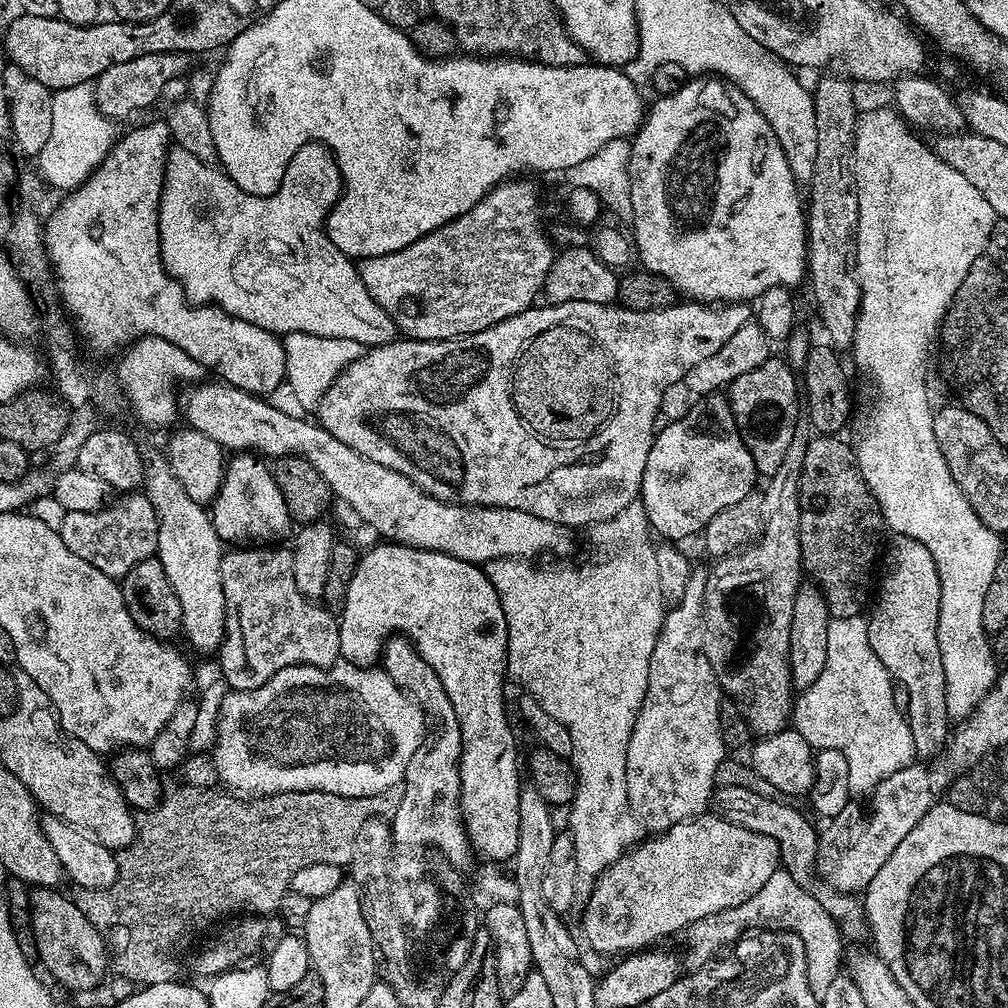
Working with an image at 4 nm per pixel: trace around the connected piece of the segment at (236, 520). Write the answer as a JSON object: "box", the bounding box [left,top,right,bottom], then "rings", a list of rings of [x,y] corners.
{"box":[210,454,294,546],"rings":[[[236,454],[227,461],[224,480],[210,505],[210,515],[214,530],[221,541],[232,543],[229,545],[258,546],[263,542],[279,541],[276,540],[279,536],[293,531],[294,521],[286,510],[282,490],[278,490],[274,482],[271,467],[263,462],[256,454]]]}

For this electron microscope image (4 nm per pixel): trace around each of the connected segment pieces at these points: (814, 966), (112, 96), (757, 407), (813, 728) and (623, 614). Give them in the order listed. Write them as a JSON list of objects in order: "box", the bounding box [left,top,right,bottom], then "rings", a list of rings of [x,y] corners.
[{"box":[686,870,846,997],"rings":[[[777,870],[770,874],[766,886],[752,895],[747,902],[738,906],[730,906],[730,910],[718,910],[718,914],[710,914],[698,922],[689,924],[686,929],[688,935],[688,960],[693,969],[703,968],[708,959],[716,951],[729,947],[726,936],[733,936],[739,941],[745,934],[753,930],[764,930],[775,925],[777,929],[798,934],[802,938],[802,946],[806,950],[806,974],[810,990],[815,996],[824,997],[826,990],[830,990],[830,982],[841,975],[842,959],[846,948],[843,948],[842,933],[839,926],[825,912],[820,911],[820,903],[816,901],[811,891],[800,892],[801,885],[787,870]]]},{"box":[94,52,189,122],"rings":[[[159,52],[134,58],[130,62],[118,62],[118,66],[110,66],[94,81],[96,108],[113,122],[120,122],[123,116],[132,116],[143,108],[148,108],[160,96],[160,91],[175,76],[187,77],[189,57],[182,52]]]},{"box":[726,358,802,478],"rings":[[[770,358],[758,370],[750,370],[750,374],[742,374],[726,389],[728,407],[732,409],[738,430],[742,434],[742,442],[746,442],[746,450],[750,450],[750,458],[754,458],[754,466],[761,477],[770,478],[786,462],[786,450],[798,439],[796,423],[802,420],[802,392],[798,387],[798,376],[783,359]]]},{"box":[791,628,916,793],"rings":[[[828,628],[826,634],[826,666],[822,666],[822,674],[795,697],[791,727],[813,748],[819,750],[838,750],[842,758],[846,758],[848,767],[848,787],[853,793],[871,793],[890,774],[902,770],[907,764],[913,763],[916,755],[914,740],[908,718],[901,705],[896,705],[894,679],[878,655],[871,649],[870,638],[864,640],[868,628]]]},{"box":[483,499,666,878],"rings":[[[637,499],[634,502],[630,502],[630,506],[626,506],[626,510],[619,512],[613,520],[606,520],[602,524],[595,525],[591,532],[594,539],[601,540],[602,543],[616,548],[616,552],[610,553],[605,560],[600,560],[597,564],[580,564],[575,568],[572,564],[564,564],[568,562],[552,562],[549,568],[539,568],[536,565],[539,563],[525,562],[520,558],[509,558],[507,560],[492,560],[489,564],[483,565],[483,569],[484,573],[490,578],[494,590],[498,590],[498,598],[502,602],[502,610],[506,614],[506,626],[508,627],[507,675],[511,679],[513,676],[524,687],[523,691],[527,695],[533,696],[538,702],[538,706],[542,706],[542,710],[546,710],[546,714],[558,718],[558,722],[562,722],[562,726],[566,726],[566,730],[570,734],[570,742],[572,743],[570,763],[572,769],[576,772],[576,797],[572,799],[571,805],[567,809],[567,812],[569,812],[566,828],[567,831],[572,833],[574,854],[576,855],[576,861],[581,873],[585,877],[595,878],[604,869],[609,868],[611,864],[618,862],[618,858],[622,858],[625,852],[633,847],[642,836],[640,821],[632,813],[632,807],[628,801],[628,791],[626,790],[626,750],[630,742],[632,727],[636,721],[636,711],[640,709],[640,704],[644,701],[644,695],[648,689],[650,658],[654,654],[656,639],[664,621],[666,601],[662,594],[662,589],[658,586],[656,549],[653,541],[648,541],[650,529],[642,501]]]}]

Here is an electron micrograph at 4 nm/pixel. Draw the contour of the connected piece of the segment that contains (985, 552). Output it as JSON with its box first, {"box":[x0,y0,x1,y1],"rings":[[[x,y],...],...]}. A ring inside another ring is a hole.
{"box":[851,107,1002,718],"rings":[[[895,107],[880,108],[877,112],[868,112],[859,117],[856,121],[856,145],[854,146],[854,178],[856,179],[856,193],[858,194],[858,206],[860,207],[860,217],[858,226],[854,230],[856,233],[856,281],[860,283],[860,313],[856,323],[856,333],[852,339],[851,351],[860,348],[859,367],[870,379],[876,383],[876,392],[880,395],[880,401],[876,404],[876,409],[872,412],[872,421],[868,424],[868,433],[860,440],[858,451],[856,452],[856,464],[860,468],[861,476],[868,483],[868,488],[877,501],[883,523],[889,528],[892,527],[893,533],[909,533],[918,542],[930,550],[930,555],[934,558],[934,566],[937,568],[938,578],[941,584],[941,604],[938,610],[937,638],[938,646],[941,647],[942,665],[946,676],[946,710],[952,718],[967,718],[979,708],[982,698],[992,689],[998,675],[996,660],[992,657],[994,653],[993,645],[990,643],[989,633],[985,632],[982,626],[982,602],[986,602],[986,590],[990,590],[990,582],[994,578],[996,563],[1000,560],[1002,549],[1000,549],[1001,537],[993,528],[988,528],[980,520],[975,507],[967,503],[956,485],[956,479],[952,477],[950,466],[938,446],[938,438],[934,438],[934,426],[932,425],[933,409],[928,408],[930,398],[924,389],[925,372],[918,368],[920,364],[920,349],[932,332],[932,325],[936,318],[940,316],[941,305],[945,304],[948,297],[952,294],[953,288],[964,276],[965,269],[971,264],[972,257],[980,251],[981,244],[988,234],[989,224],[992,223],[992,214],[989,212],[988,204],[980,199],[976,189],[964,175],[958,174],[954,166],[942,162],[936,152],[922,141],[916,140],[917,133],[913,131],[907,120],[896,111]]]}

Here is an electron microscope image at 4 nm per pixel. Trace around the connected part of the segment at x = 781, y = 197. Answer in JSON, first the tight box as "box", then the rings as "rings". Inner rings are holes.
{"box":[629,78,808,306],"rings":[[[689,78],[678,92],[660,96],[657,101],[653,108],[651,105],[647,109],[643,124],[630,140],[632,153],[629,154],[629,190],[633,202],[630,232],[634,237],[635,255],[644,263],[641,264],[643,271],[666,278],[666,282],[673,284],[681,297],[709,306],[752,302],[771,288],[796,290],[800,283],[805,283],[808,266],[806,208],[802,203],[801,189],[800,192],[796,189],[799,188],[798,182],[790,170],[790,162],[786,162],[786,154],[774,130],[770,130],[770,122],[766,122],[764,115],[754,106],[754,102],[750,102],[750,98],[746,98],[746,94],[742,94],[742,90],[719,78]]]}

